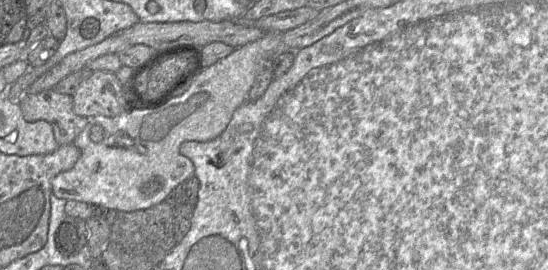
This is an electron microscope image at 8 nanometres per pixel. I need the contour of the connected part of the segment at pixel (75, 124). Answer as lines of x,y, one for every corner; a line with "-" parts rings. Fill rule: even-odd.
53,89
39,93
27,92
19,100
19,105
27,122
43,120
51,124
59,146
73,143
88,122
86,117
74,112
71,95

